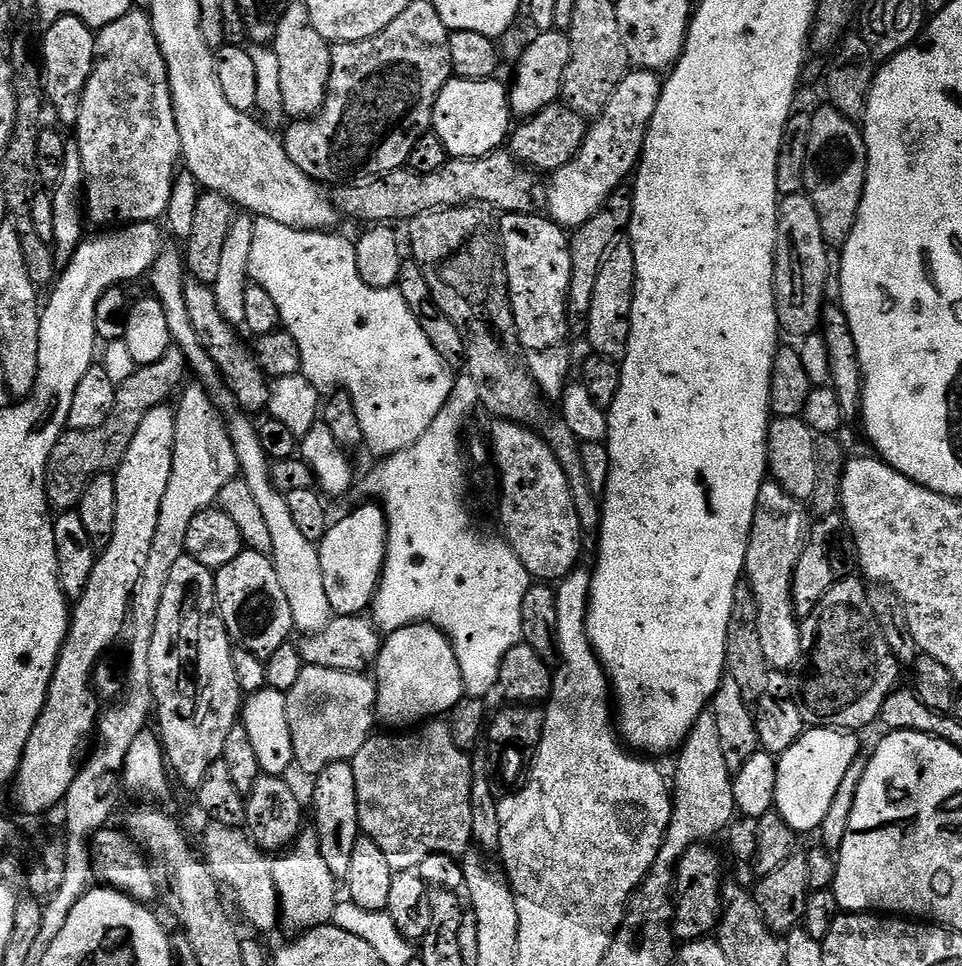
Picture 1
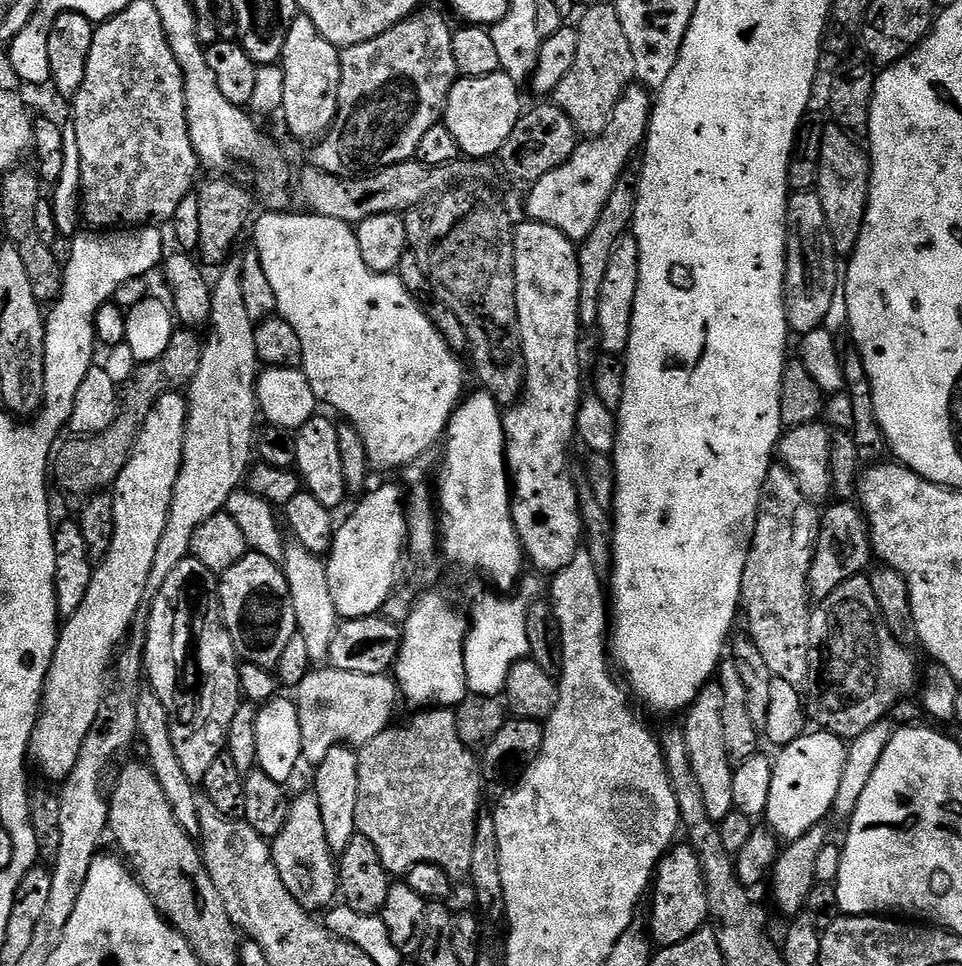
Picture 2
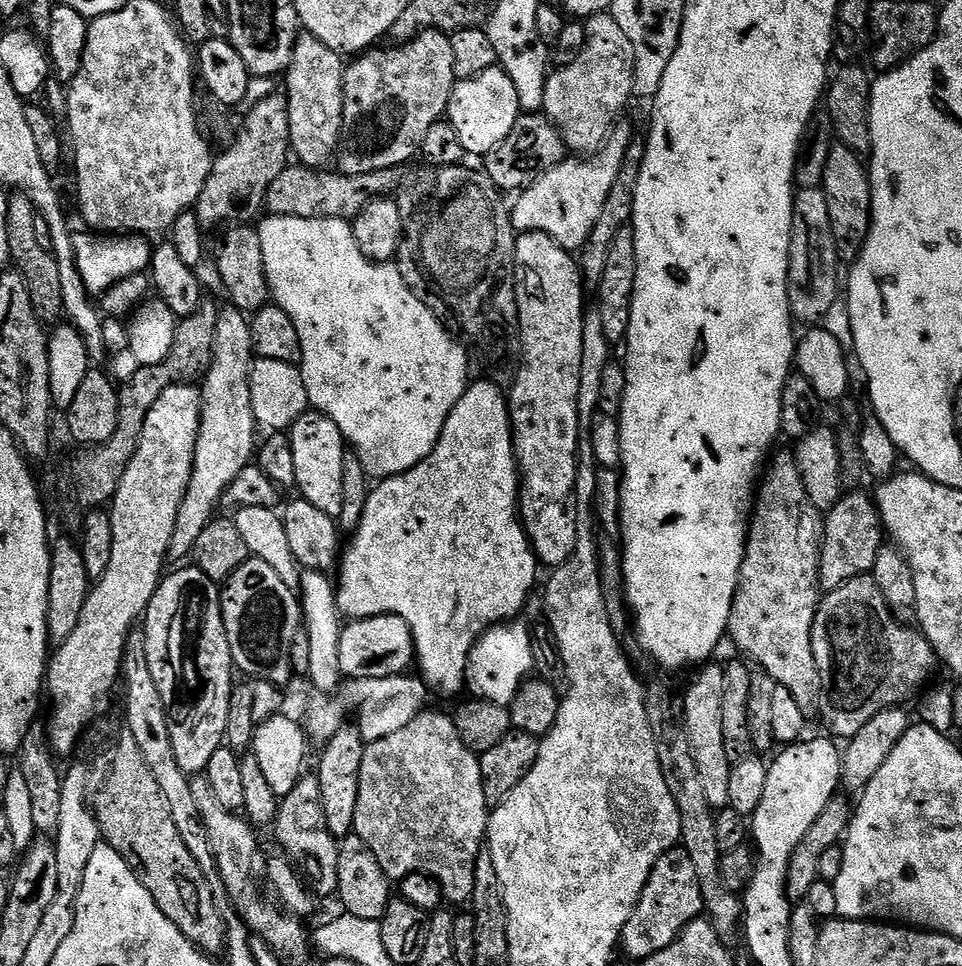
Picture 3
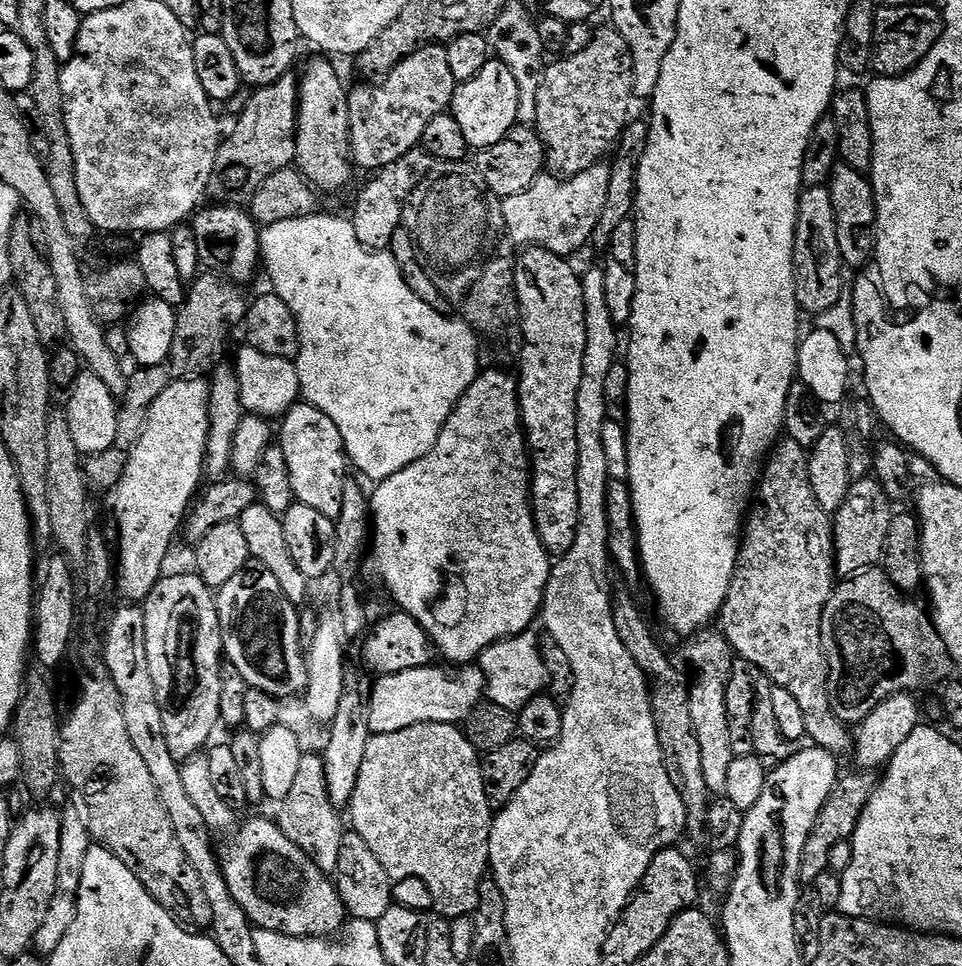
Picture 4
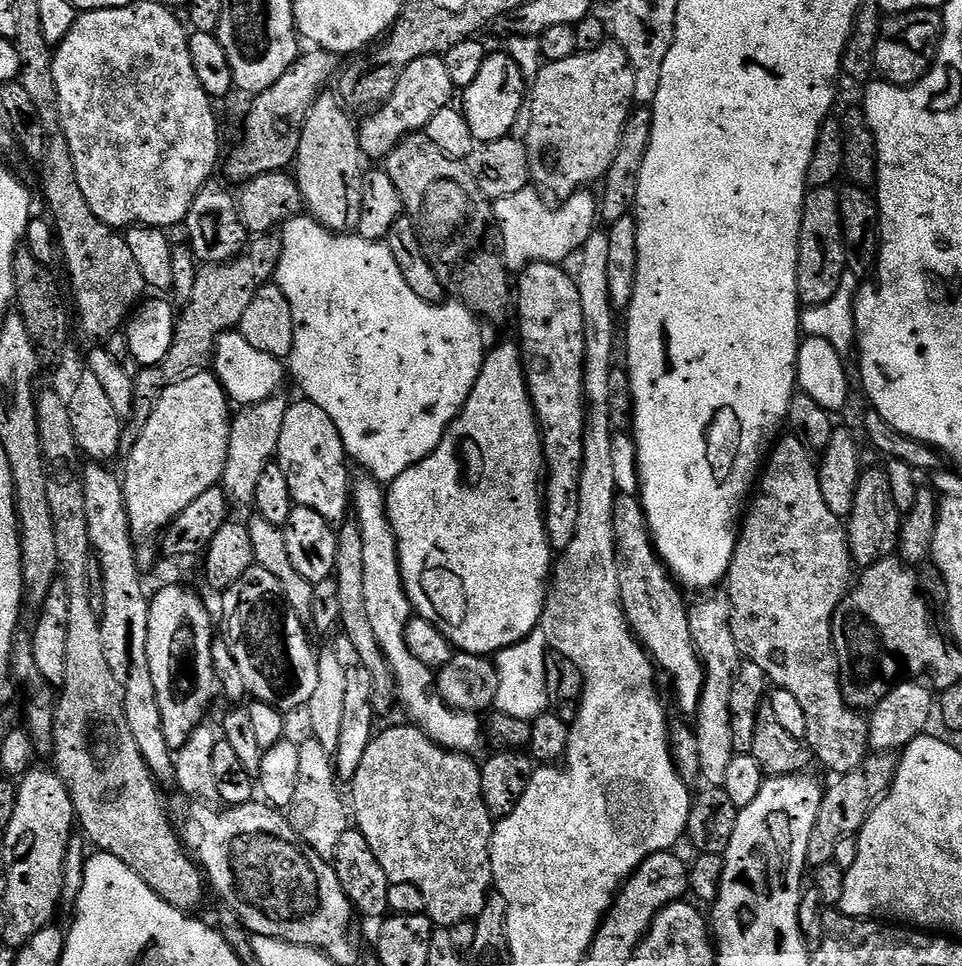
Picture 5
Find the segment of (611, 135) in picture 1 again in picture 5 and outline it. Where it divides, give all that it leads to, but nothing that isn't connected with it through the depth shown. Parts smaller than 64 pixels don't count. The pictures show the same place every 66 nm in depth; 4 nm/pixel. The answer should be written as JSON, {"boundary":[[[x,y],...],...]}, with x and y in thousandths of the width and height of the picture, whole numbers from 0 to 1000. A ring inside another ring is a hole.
{"boundary":[[[553,193],[538,197],[538,201],[526,201],[526,205],[515,208],[514,232],[517,237],[520,235],[520,248],[524,252],[522,264],[526,276],[530,280],[544,280],[550,273],[559,271],[585,274],[590,271],[586,269],[593,268],[595,264],[596,268],[622,232],[622,207],[613,200],[611,197],[601,198],[596,203],[583,206],[579,215],[565,215],[567,204]]]}

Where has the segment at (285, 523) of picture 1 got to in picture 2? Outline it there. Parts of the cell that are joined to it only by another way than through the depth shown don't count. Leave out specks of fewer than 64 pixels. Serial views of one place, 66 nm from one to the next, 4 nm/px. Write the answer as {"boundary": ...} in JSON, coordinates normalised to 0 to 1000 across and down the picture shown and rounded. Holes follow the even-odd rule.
{"boundary":[[[304,561],[296,566],[293,587],[301,611],[301,623],[306,623],[308,652],[318,660],[321,681],[324,685],[340,684],[343,660],[347,660],[351,645],[346,620],[343,619],[343,610],[340,607],[337,585],[338,581],[334,577],[326,575],[312,563]]]}

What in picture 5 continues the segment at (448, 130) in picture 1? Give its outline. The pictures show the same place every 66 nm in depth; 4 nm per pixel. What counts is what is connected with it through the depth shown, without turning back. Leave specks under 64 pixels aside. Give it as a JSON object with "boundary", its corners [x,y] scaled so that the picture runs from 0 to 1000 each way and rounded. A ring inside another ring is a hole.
{"boundary":[[[512,53],[505,60],[497,81],[493,81],[488,91],[481,92],[480,99],[480,115],[484,126],[489,126],[489,139],[493,139],[500,149],[523,145],[529,140],[540,115],[547,110],[547,84],[543,72],[527,53]]]}

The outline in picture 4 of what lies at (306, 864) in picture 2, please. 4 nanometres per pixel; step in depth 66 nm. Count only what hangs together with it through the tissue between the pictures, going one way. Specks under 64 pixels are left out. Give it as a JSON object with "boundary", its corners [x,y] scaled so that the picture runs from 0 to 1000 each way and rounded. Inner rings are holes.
{"boundary":[[[317,781],[314,789],[310,789],[310,801],[301,822],[290,829],[291,845],[289,852],[293,863],[309,874],[333,898],[342,905],[348,904],[351,896],[351,876],[356,876],[356,867],[360,860],[353,854],[354,842],[345,833],[339,818],[339,793],[336,782]]]}

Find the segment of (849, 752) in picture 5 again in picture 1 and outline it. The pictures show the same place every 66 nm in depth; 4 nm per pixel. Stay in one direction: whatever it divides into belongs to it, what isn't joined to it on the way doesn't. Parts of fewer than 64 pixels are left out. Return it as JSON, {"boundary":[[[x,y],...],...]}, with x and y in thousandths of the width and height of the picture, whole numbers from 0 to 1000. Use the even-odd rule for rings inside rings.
{"boundary":[[[801,495],[795,496],[794,502],[788,507],[773,596],[788,627],[788,660],[792,660],[792,674],[804,693],[819,692],[823,683],[833,682],[833,643],[823,626],[823,604],[825,590],[838,562],[836,530],[838,534],[837,523],[826,518],[810,499]]]}

